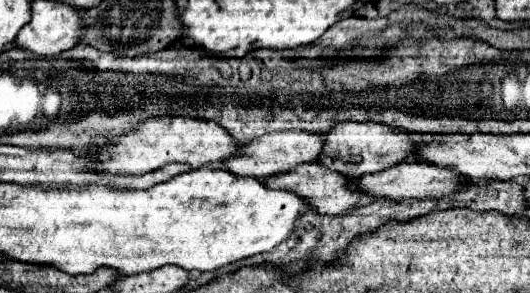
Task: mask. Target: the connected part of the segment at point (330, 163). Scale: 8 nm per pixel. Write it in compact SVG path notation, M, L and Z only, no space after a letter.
M343 121L323 135L323 151L317 157L317 163L335 173L341 173L347 179L357 179L367 171L381 171L383 167L399 165L403 159L407 159L413 153L413 149L415 149L415 141L407 131L397 131L395 127L387 127L379 123Z

